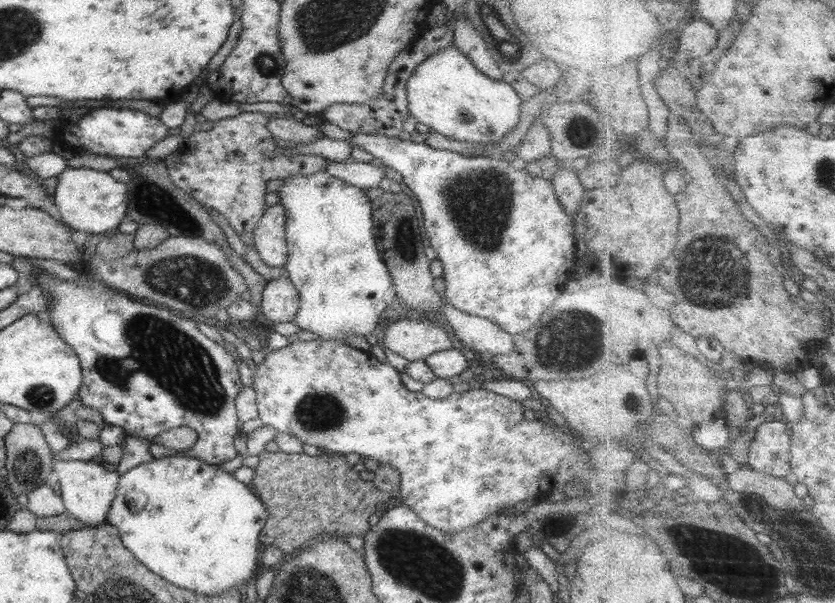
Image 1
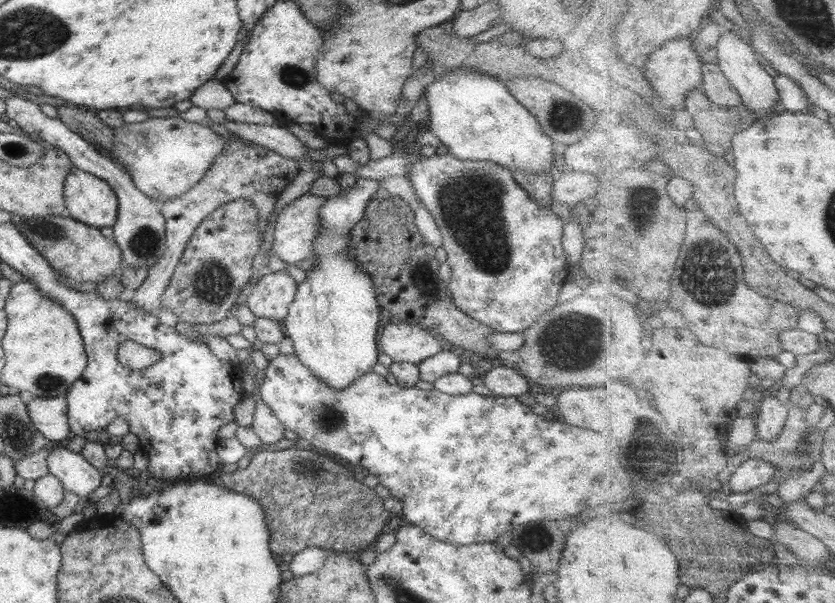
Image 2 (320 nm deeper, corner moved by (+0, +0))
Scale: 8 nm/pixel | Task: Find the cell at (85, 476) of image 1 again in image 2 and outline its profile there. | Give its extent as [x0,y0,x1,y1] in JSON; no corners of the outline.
[45,443,102,502]

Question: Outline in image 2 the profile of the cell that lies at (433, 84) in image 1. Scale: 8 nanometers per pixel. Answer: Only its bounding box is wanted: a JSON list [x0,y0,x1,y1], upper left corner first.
[423,68,556,174]

